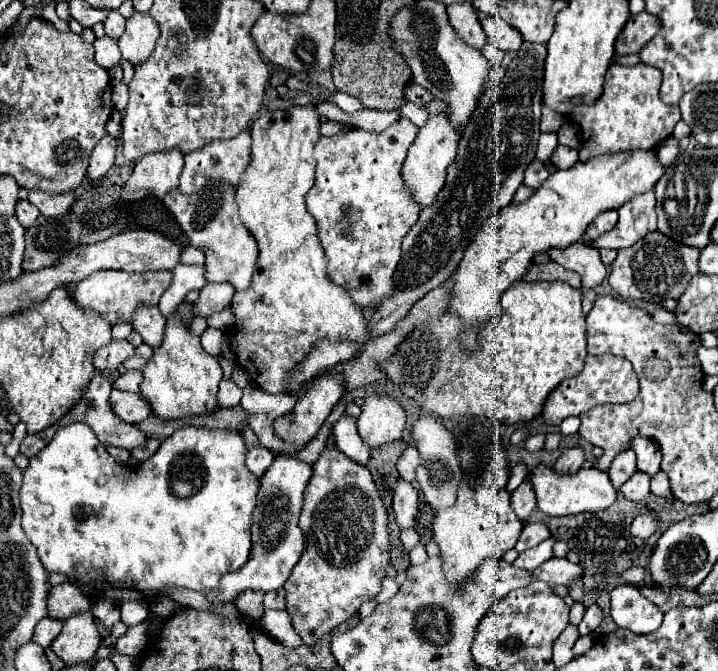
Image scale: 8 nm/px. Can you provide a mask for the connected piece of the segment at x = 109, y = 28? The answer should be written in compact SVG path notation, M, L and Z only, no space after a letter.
M115 9L115 11L109 11L107 19L105 19L105 33L113 39L119 39L121 33L125 29L125 17Z

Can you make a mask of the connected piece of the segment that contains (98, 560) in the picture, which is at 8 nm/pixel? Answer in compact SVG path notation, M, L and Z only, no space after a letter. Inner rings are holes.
M73 423L61 427L51 443L29 459L29 467L23 471L23 529L37 545L47 573L63 573L69 579L91 583L115 603L133 599L147 603L167 587L217 589L219 579L243 567L251 551L249 529L259 479L247 469L245 451L247 445L241 433L187 425L167 437L149 461L129 469L113 461L89 425ZM175 481L191 483L191 495L177 497L173 491Z

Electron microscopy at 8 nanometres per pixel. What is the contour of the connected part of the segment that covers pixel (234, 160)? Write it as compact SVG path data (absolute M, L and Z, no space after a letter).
M243 129L239 135L231 139L217 139L205 145L203 149L197 149L193 153L185 153L185 169L181 173L181 183L179 189L183 193L193 193L201 189L209 179L227 179L227 183L237 185L241 173L249 165L249 149L251 149L251 133L249 129Z

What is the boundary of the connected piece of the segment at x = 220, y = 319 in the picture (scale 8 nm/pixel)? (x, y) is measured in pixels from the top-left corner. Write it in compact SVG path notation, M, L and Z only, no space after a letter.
M227 307L227 309L219 311L219 313L213 313L213 317L207 317L207 323L209 323L209 327L221 329L221 331L231 329L235 325L235 317L233 317L231 307Z

